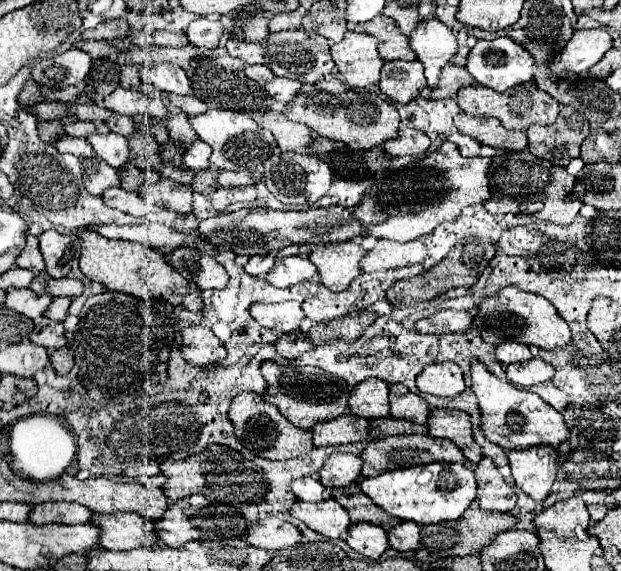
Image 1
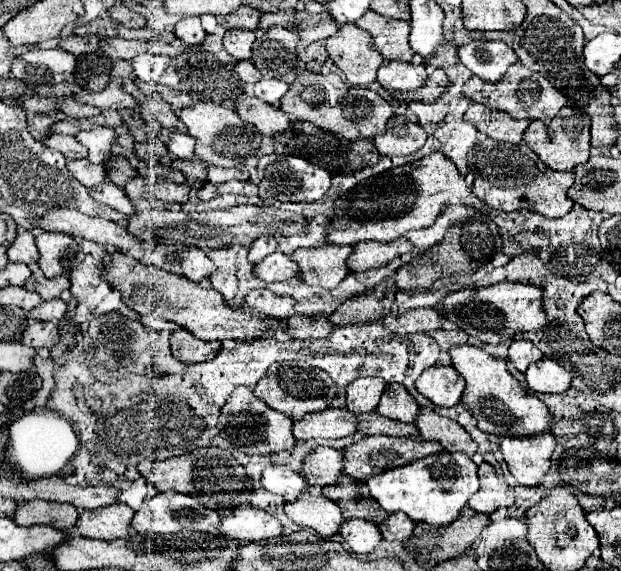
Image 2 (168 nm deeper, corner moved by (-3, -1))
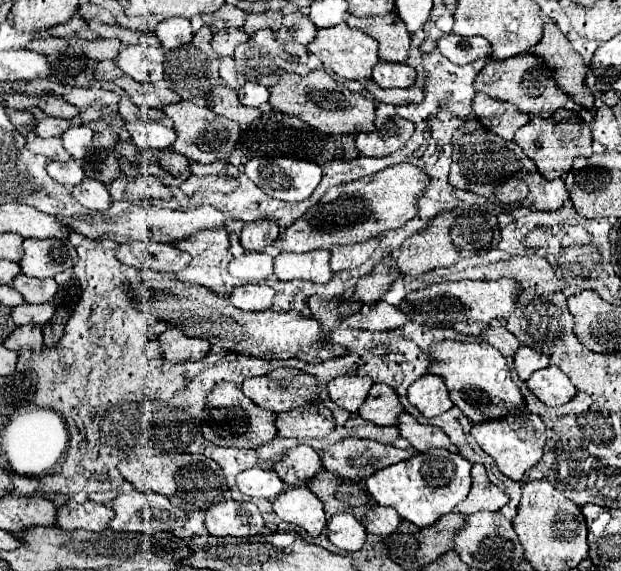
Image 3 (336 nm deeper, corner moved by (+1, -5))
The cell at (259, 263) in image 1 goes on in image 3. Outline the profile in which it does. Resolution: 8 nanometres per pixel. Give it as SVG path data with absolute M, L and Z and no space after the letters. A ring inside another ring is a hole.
M249 222L241 230L241 244L247 252L263 252L279 238L279 228L273 222Z

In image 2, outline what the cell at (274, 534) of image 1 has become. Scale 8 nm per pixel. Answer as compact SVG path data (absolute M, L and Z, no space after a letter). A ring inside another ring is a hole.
M235 506L231 516L223 518L217 528L223 536L239 542L259 542L281 534L281 524L275 516L251 506Z

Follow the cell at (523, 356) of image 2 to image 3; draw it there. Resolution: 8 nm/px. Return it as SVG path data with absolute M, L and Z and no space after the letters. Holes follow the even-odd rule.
M521 346L513 356L513 364L515 364L515 370L519 374L519 380L527 380L531 376L531 372L549 366L549 360L541 352L535 352L527 346Z

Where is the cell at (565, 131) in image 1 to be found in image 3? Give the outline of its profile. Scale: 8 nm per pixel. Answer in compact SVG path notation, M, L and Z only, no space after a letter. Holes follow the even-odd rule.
M559 108L549 118L531 118L523 128L519 128L515 132L513 140L535 162L537 170L547 180L555 180L555 178L567 174L571 170L571 164L575 158L591 156L591 130L589 130L587 122L577 118L577 114L567 108Z

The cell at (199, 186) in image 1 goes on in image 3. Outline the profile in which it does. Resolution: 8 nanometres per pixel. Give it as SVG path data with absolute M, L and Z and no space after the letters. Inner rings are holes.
M173 150L161 152L159 154L159 164L161 164L163 170L167 170L171 176L175 176L179 180L187 180L191 176L189 160L179 152L173 152Z

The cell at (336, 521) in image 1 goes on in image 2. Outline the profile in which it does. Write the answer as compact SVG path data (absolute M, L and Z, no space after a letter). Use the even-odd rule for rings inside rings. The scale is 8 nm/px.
M301 494L285 504L285 514L299 526L309 526L319 536L331 536L339 530L343 516L339 506L323 494Z

